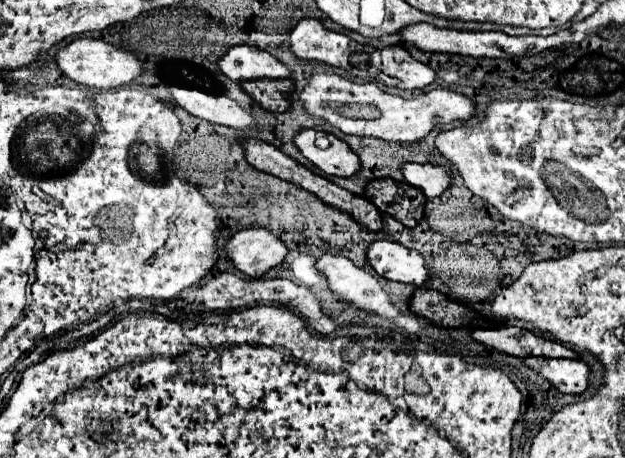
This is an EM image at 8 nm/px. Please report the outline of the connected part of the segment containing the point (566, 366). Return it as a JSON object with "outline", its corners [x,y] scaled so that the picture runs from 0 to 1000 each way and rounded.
{"outline":[[[840,782],[840,795],[869,817],[901,860],[933,860],[942,843],[946,803],[930,786]]]}

